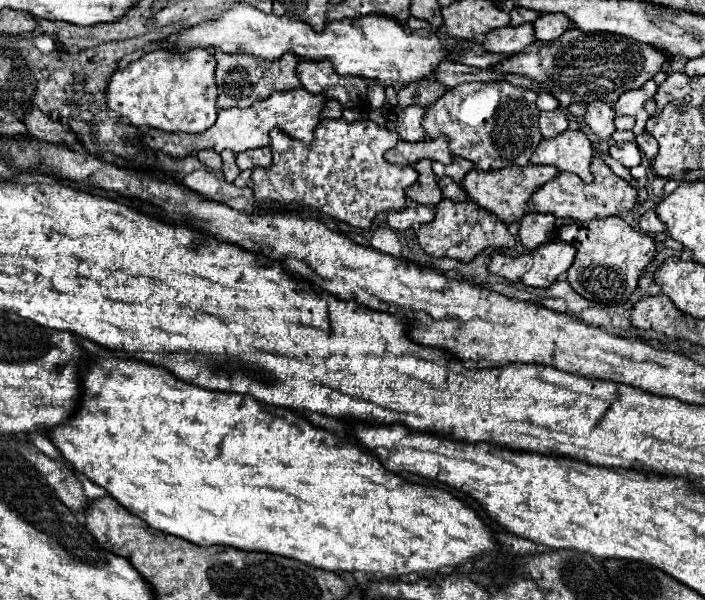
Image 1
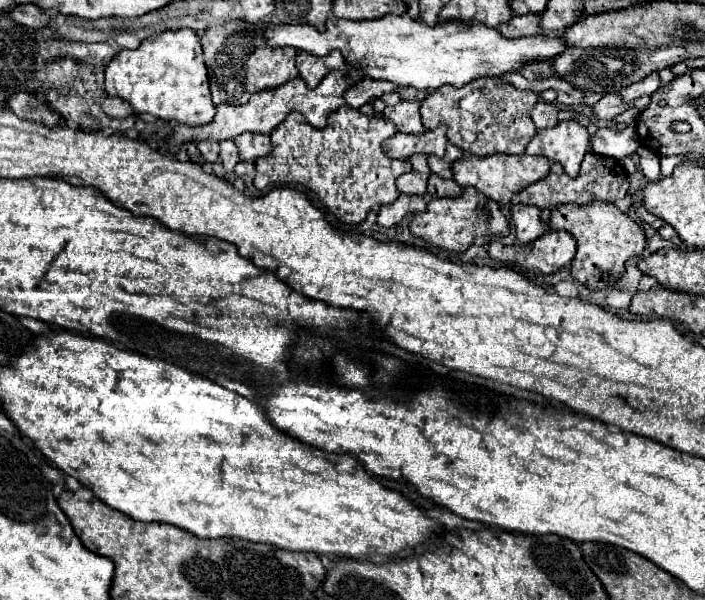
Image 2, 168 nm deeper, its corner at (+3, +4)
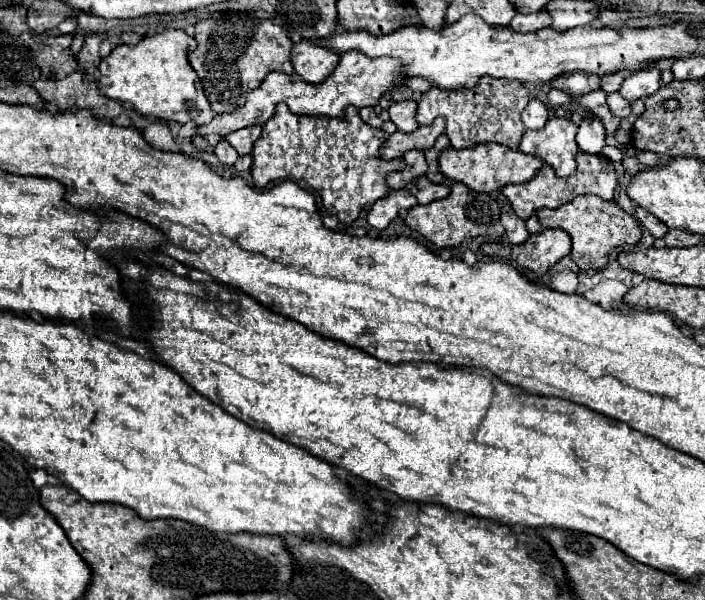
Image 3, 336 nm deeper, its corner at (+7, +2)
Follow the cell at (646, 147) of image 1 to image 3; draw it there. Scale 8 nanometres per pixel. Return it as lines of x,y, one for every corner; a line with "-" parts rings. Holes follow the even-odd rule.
636,207
636,219
638,219
638,221
656,237
656,239
664,237
666,231
668,231
668,227
666,227
662,221
658,221
652,213
648,213
648,211
642,209
642,207

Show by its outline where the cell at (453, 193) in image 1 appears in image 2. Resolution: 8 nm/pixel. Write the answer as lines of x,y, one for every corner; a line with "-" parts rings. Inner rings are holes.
430,175
428,179
430,197
456,197
460,193
462,193
462,187
454,179
442,179
438,175

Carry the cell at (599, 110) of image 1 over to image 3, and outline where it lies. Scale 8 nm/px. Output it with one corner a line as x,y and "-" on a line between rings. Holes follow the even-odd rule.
620,93
608,95
608,107
616,117
628,117
630,115
630,103
624,97
620,97

